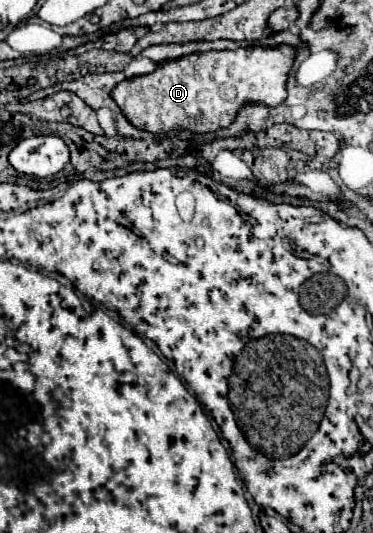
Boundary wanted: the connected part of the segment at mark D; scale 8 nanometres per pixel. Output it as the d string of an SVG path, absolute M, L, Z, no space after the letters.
M289 46L195 52L177 60L161 62L149 74L119 82L111 90L111 98L133 126L151 134L163 134L169 130L211 134L219 128L229 128L239 110L247 104L281 104L287 98L285 82L293 66L293 58L295 52Z

